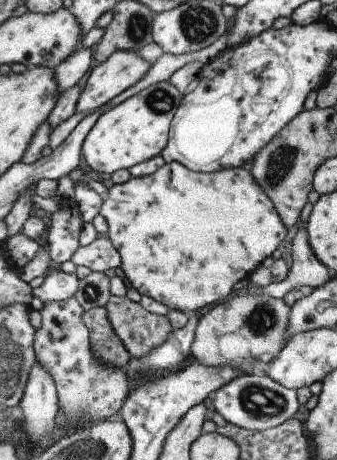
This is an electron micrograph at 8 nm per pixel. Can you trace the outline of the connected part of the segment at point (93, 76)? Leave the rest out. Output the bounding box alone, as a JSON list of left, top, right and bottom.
[74,51,150,114]

